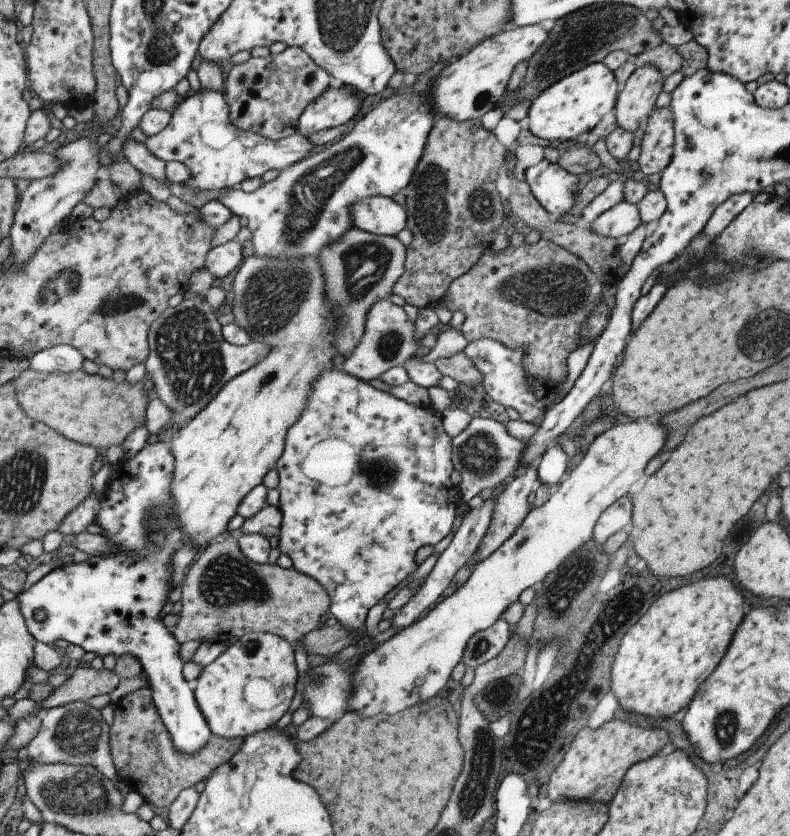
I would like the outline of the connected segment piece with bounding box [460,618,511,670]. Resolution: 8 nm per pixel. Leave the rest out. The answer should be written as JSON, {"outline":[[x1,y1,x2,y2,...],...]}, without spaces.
{"outline":[[497,619,484,631,472,634,465,645,460,662,474,670,484,662,495,658,510,639,511,626]]}

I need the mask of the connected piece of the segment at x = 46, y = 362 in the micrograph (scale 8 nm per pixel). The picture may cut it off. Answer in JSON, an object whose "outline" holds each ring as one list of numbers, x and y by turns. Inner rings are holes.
{"outline":[[53,345,36,352,27,360,29,361,27,369,42,373,72,373,81,369,85,357,71,345]]}

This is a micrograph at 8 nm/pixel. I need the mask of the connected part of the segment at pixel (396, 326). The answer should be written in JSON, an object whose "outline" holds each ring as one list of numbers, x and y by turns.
{"outline":[[390,299,375,302,367,311,363,336,353,352,343,360,341,372,353,378,368,381,378,378,390,368,401,367,402,363,414,356,420,346,413,337,413,332,415,332,413,321,407,319,401,306,395,305]]}

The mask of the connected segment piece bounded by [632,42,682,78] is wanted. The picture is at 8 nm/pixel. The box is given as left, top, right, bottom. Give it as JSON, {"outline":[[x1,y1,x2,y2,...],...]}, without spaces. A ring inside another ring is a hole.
{"outline":[[664,42,648,51,632,56,632,59,635,69,642,66,652,66,662,74,663,78,679,71,682,61,672,46]]}

